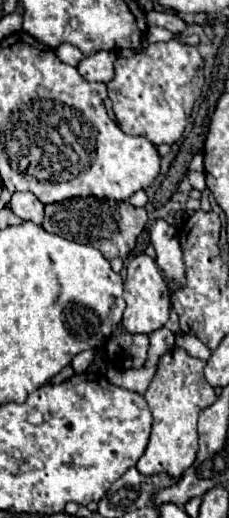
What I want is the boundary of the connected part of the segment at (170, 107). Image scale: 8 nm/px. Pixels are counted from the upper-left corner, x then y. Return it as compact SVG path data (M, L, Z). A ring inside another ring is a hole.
M176 40L158 42L158 44L150 44L144 52L138 52L138 54L130 56L130 58L118 58L114 62L114 78L106 86L108 86L108 98L112 100L116 120L118 120L120 128L126 134L144 136L154 146L158 146L158 144L174 144L184 134L184 128L188 126L194 102L202 92L202 86L204 86L204 62L202 62L202 56L198 54L196 46L180 44Z

